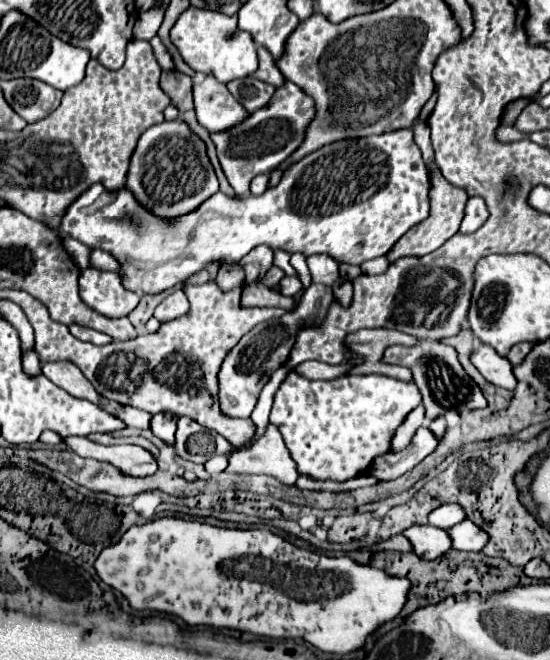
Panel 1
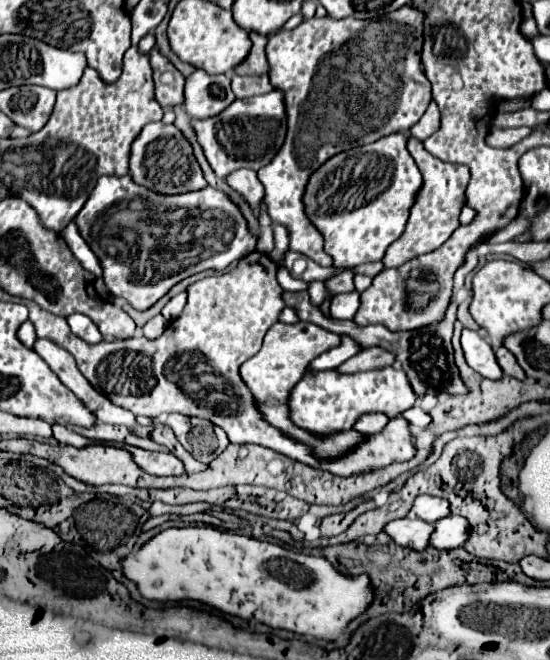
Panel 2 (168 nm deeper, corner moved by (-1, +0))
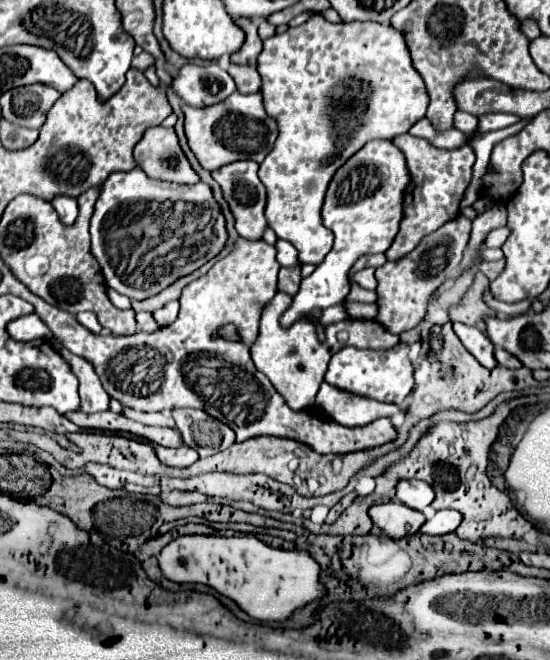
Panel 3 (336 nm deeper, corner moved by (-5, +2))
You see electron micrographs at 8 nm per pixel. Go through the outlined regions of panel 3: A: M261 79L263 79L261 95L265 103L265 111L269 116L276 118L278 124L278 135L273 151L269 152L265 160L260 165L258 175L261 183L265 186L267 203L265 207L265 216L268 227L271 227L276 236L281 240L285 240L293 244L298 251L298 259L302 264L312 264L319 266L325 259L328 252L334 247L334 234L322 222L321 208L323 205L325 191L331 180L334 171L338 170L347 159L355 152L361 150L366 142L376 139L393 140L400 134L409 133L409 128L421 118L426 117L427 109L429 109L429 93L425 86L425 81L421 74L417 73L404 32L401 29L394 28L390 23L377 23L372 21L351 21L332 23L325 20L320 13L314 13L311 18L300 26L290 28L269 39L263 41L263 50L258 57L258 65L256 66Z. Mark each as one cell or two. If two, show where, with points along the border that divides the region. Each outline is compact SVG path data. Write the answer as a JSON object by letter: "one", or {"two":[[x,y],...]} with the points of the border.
{"A":"one"}

